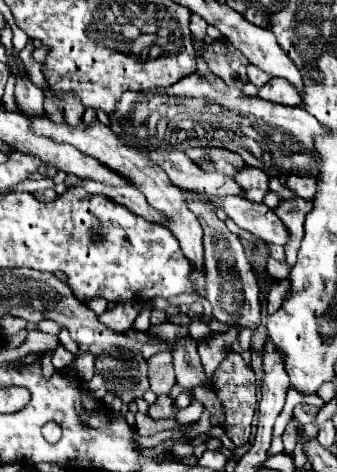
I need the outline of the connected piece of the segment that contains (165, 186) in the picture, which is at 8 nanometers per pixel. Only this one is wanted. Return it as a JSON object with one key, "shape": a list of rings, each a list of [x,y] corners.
{"shape":[[[33,118],[33,120],[31,120],[31,126],[33,126],[33,132],[43,134],[43,136],[49,136],[49,138],[53,138],[55,142],[67,142],[67,144],[75,146],[77,150],[81,150],[83,154],[87,154],[87,156],[91,156],[91,158],[97,158],[101,164],[105,164],[105,166],[109,166],[111,170],[119,172],[121,176],[129,178],[129,180],[145,194],[147,202],[149,202],[153,208],[161,210],[161,212],[169,218],[167,228],[177,236],[179,244],[181,244],[181,250],[183,250],[183,254],[191,260],[191,264],[203,268],[203,244],[201,244],[203,230],[201,230],[201,224],[199,224],[197,216],[189,210],[189,206],[187,206],[187,202],[185,202],[185,198],[183,198],[183,190],[177,188],[177,186],[173,186],[173,184],[169,182],[167,174],[165,174],[157,164],[153,164],[145,152],[139,152],[139,150],[133,150],[133,148],[121,144],[121,142],[117,140],[117,136],[115,136],[105,124],[101,124],[101,122],[93,122],[91,128],[85,128],[83,124],[79,124],[77,128],[71,128],[71,126],[67,126],[67,124],[53,124],[53,122],[47,120],[47,118]]]}

